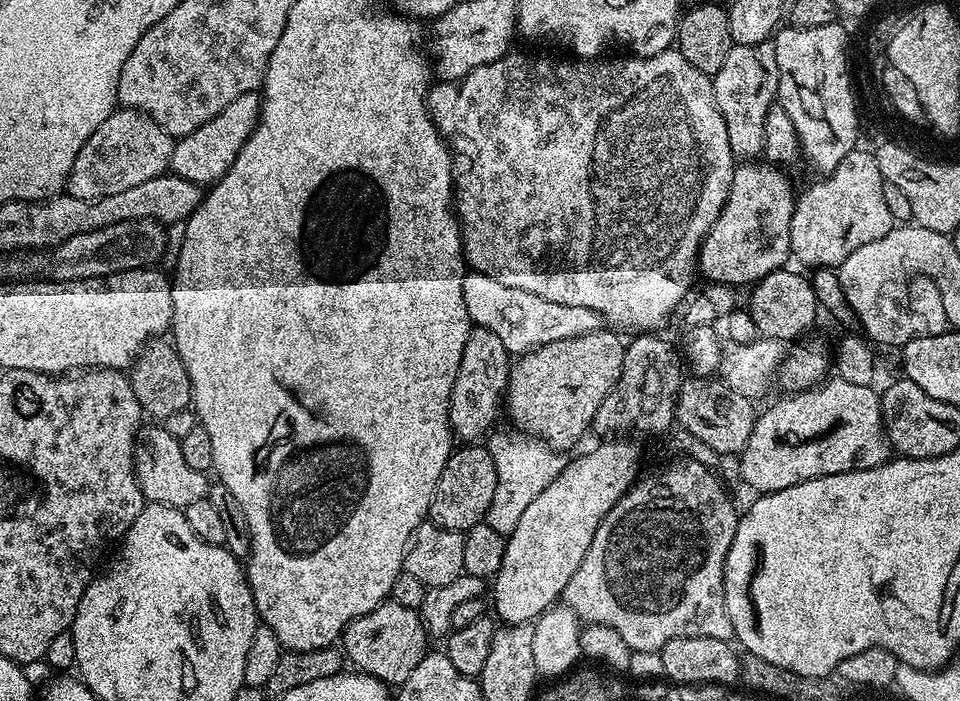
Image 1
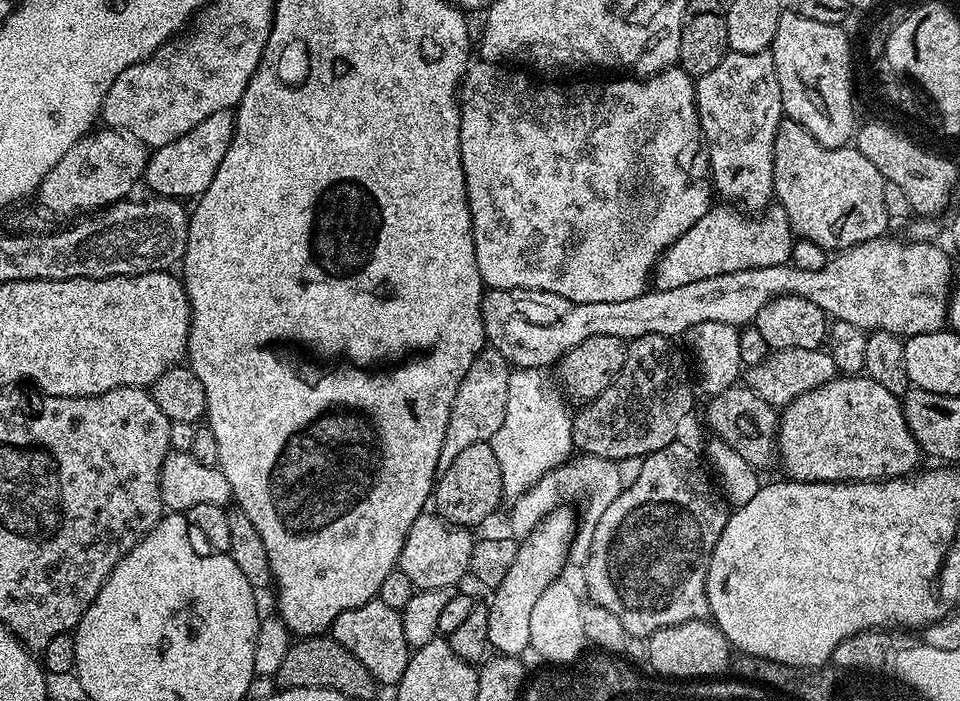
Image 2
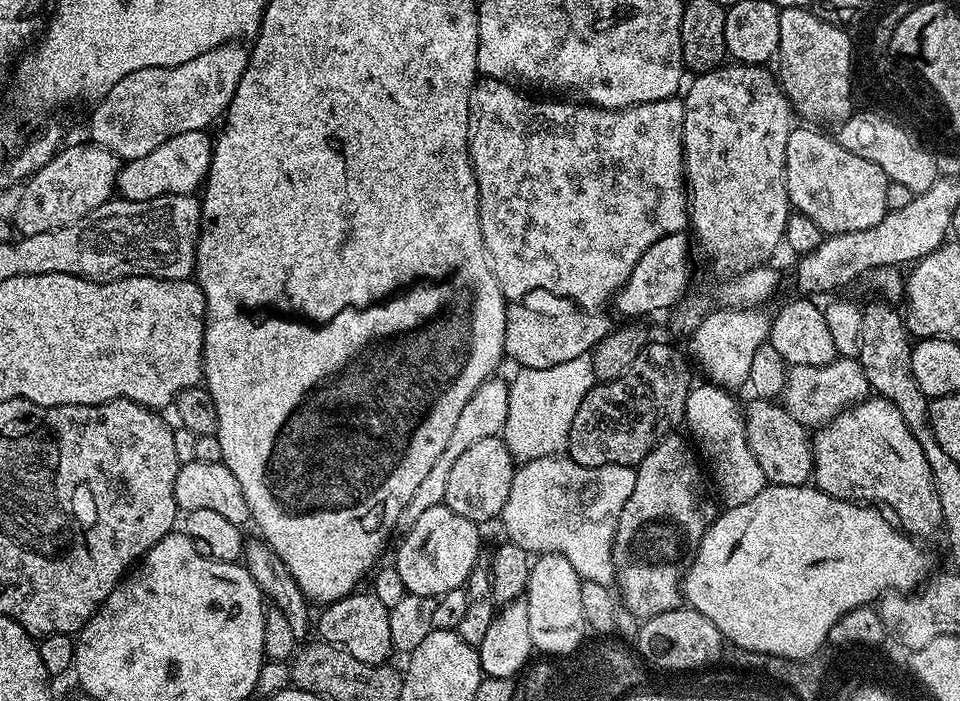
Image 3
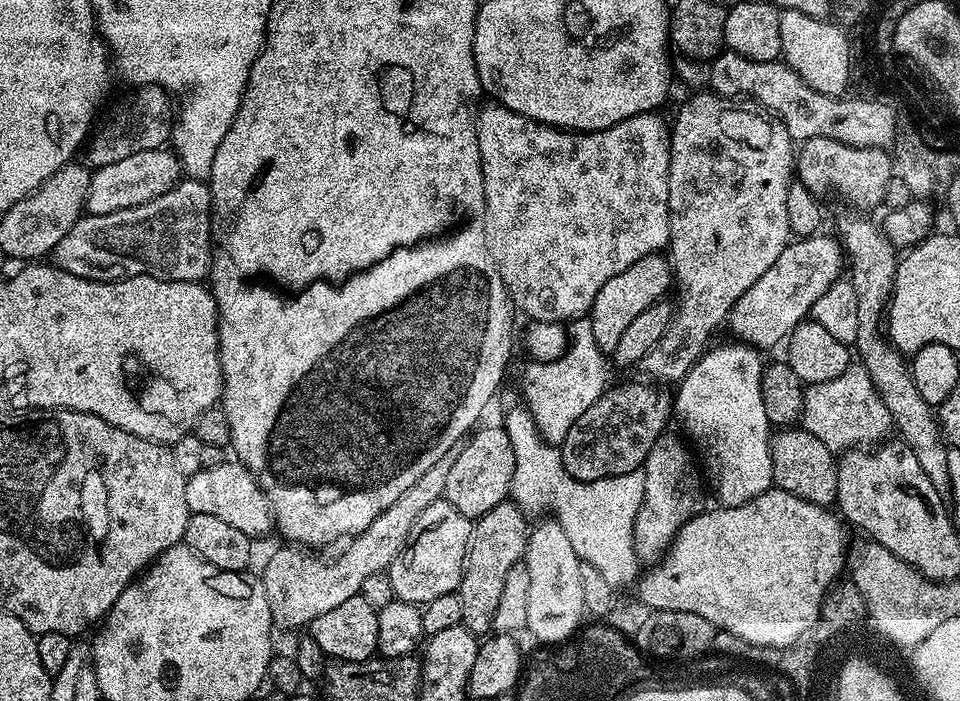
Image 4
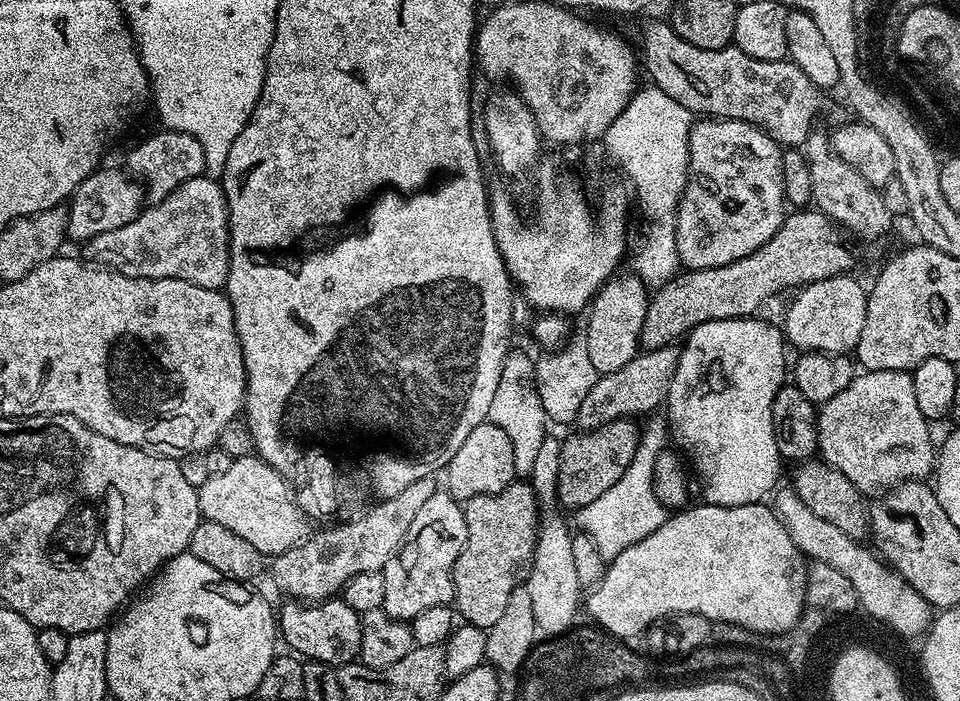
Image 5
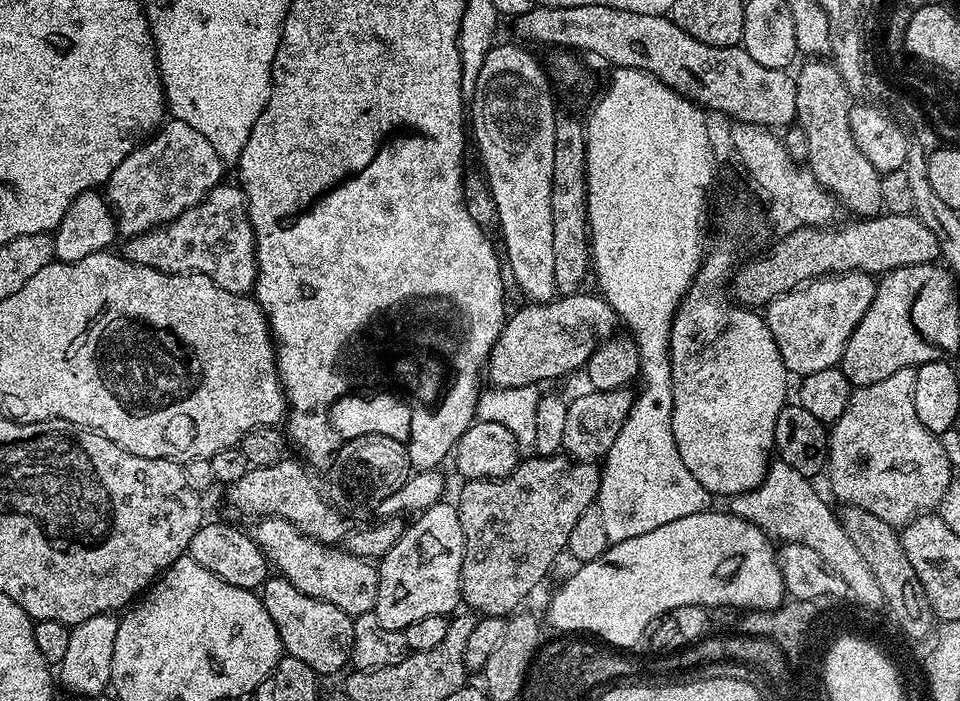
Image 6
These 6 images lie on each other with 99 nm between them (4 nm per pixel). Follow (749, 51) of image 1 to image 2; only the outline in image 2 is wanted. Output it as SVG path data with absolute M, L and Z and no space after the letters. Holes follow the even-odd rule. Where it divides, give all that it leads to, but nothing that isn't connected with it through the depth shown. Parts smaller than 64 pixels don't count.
M729 50L722 58L722 62L718 62L718 66L714 66L714 70L710 70L710 74L699 77L695 81L695 86L696 113L700 119L700 135L706 145L706 168L710 173L710 184L715 195L719 199L721 196L724 199L721 201L727 202L729 205L739 206L745 213L763 213L774 200L774 134L778 134L778 126L781 120L785 119L784 107L782 106L782 90L778 86L778 74L774 70L774 58L771 51L759 52L758 54L738 54Z

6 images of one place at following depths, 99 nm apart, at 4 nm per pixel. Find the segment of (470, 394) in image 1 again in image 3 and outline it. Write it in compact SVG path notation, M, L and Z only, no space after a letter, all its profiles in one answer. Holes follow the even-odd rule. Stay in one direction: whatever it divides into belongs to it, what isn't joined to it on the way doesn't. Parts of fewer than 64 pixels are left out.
M489 378L486 382L482 382L482 386L478 386L478 390L470 398L470 402L466 402L466 406L462 409L462 414L458 418L458 422L454 426L454 431L450 433L450 442L446 442L446 450L442 450L442 455L435 460L433 468L426 473L426 478L422 478L422 482L418 486L418 491L414 494L414 498L410 498L410 502L402 510L399 522L401 529L407 530L410 526L414 526L414 522L418 522L418 517L425 510L430 510L430 506L443 504L446 498L446 481L450 479L450 469L454 467L454 461L473 442L478 442L482 438L499 436L503 433L506 426L506 414L508 413L509 381L507 379L496 379Z

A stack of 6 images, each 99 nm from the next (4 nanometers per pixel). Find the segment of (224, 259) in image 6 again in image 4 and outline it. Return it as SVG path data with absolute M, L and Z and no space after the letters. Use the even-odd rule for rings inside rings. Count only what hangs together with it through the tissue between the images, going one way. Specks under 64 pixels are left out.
M181 179L166 194L126 210L110 214L83 215L58 242L54 253L57 268L87 280L126 280L130 276L153 276L159 280L203 281L212 267L212 189L203 180Z

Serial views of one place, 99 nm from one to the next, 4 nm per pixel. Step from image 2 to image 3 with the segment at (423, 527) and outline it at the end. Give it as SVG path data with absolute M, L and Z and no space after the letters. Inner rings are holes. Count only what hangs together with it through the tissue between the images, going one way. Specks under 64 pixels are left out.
M445 504L425 510L418 522L403 533L404 541L396 548L394 567L408 595L439 598L450 590L465 587L470 574L481 563L480 532L481 525L470 518L462 518L462 514L454 514Z

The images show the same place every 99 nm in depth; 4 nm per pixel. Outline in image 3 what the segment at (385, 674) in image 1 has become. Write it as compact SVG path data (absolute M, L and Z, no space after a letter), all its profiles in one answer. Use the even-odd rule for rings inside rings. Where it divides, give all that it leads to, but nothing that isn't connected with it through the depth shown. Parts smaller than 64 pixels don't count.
M357 590L350 596L343 596L333 604L323 605L321 616L318 616L318 632L320 628L319 639L326 644L333 644L358 658L358 662L367 664L387 664L393 655L394 649L390 642L390 614L388 608L378 602L378 598L371 590Z

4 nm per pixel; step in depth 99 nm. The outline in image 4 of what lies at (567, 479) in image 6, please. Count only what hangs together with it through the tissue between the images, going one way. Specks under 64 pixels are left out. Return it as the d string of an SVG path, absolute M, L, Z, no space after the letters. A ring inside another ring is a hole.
M652 382L624 384L621 388L609 387L598 402L570 426L570 434L558 445L563 471L576 480L590 481L630 474L643 465L650 454L650 446L659 436L665 435L668 419L674 416L674 400L663 387ZM505 502L494 506L482 514L472 525L472 537L468 543L468 553L464 559L464 573L460 579L458 595L462 602L462 625L472 632L491 633L495 622L495 611L502 598L506 574L515 564L524 559L528 545L529 521L524 521L526 514L517 504Z

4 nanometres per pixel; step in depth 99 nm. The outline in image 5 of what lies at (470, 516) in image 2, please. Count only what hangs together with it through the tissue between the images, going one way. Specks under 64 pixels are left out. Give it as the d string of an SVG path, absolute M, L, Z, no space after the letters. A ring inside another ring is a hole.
M491 422L474 426L470 430L466 442L458 446L454 458L450 458L446 469L448 475L447 491L452 493L455 500L461 502L470 498L478 498L482 494L498 494L506 490L517 479L514 466L514 442L510 442L510 434Z

